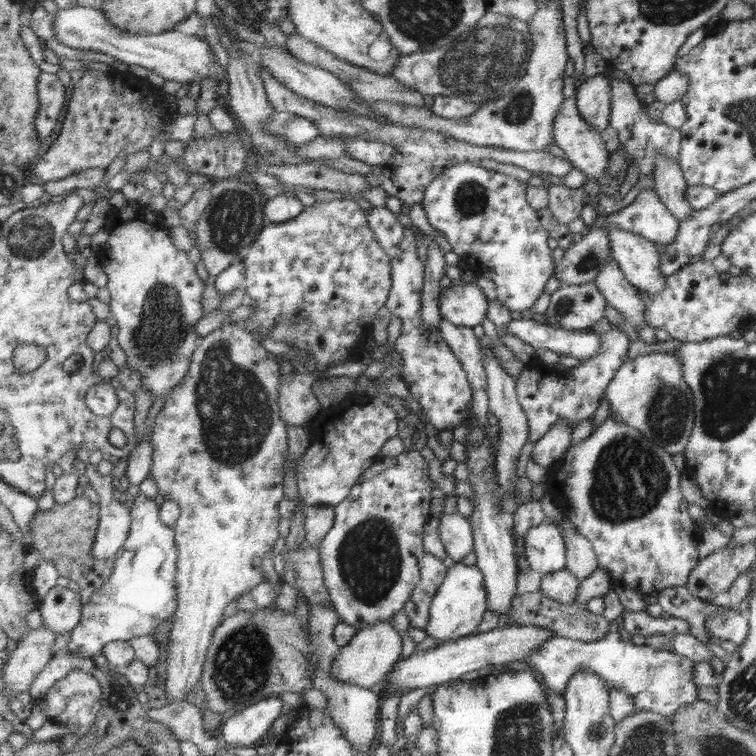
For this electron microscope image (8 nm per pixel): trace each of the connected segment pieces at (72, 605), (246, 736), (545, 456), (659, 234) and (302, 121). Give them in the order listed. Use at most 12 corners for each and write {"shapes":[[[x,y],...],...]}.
{"shapes":[[[55,585],[41,599],[45,626],[72,634],[82,620],[80,593]],[[266,697],[222,726],[226,747],[255,747],[281,716],[283,700]],[[562,418],[535,442],[530,458],[550,470],[571,446],[574,427]],[[651,189],[593,225],[611,223],[660,248],[676,238],[678,220]],[[275,111],[268,130],[297,146],[324,136],[315,122]]]}

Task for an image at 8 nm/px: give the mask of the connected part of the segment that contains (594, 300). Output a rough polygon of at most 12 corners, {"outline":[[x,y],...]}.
{"outline":[[595,282],[563,285],[547,316],[561,328],[588,330],[608,300]]}

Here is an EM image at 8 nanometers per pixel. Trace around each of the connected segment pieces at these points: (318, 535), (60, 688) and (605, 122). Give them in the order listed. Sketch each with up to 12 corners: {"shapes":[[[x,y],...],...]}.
{"shapes":[[[305,505],[305,541],[319,551],[336,522],[335,507]],[[73,670],[43,696],[51,721],[95,724],[97,678]],[[605,74],[583,78],[581,116],[599,132],[610,125],[612,90]]]}

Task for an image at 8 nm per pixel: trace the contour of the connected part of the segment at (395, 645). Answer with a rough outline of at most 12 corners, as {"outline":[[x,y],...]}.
{"outline":[[389,622],[359,629],[332,666],[340,681],[368,689],[402,658]]}

